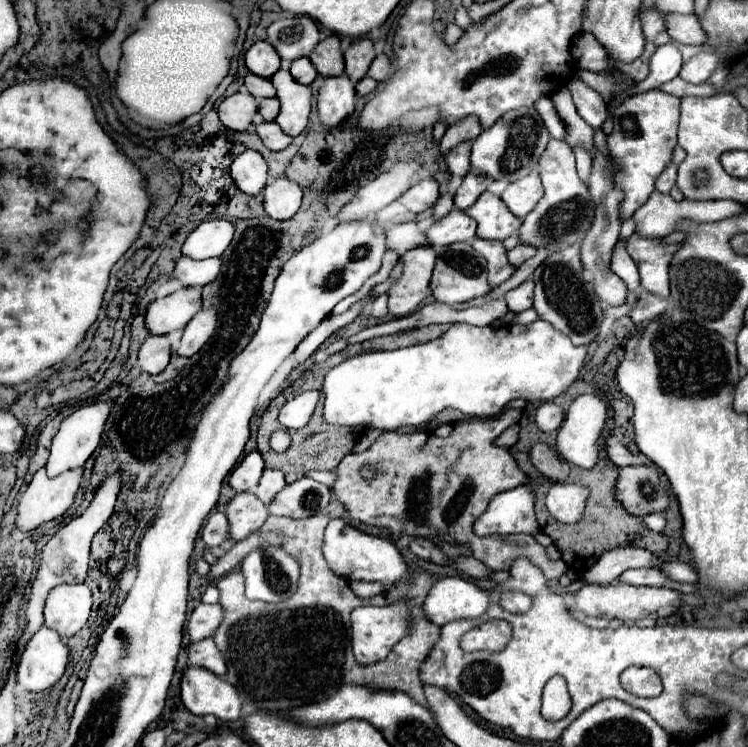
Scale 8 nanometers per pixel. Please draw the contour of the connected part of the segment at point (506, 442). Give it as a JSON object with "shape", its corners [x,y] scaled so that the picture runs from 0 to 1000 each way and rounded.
{"shape":[[[693,568],[676,573],[676,576],[666,584],[666,592],[663,592],[663,594],[666,594],[666,597],[676,597],[676,600],[687,597],[690,589],[693,589],[693,578],[695,578],[695,570],[693,570]]]}

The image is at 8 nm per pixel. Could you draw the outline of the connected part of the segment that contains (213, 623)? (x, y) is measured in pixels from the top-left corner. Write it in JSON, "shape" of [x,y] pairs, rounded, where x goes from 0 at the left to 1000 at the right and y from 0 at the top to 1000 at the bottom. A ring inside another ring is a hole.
{"shape":[[[294,809],[262,811],[262,817],[257,819],[251,838],[249,838],[249,843],[254,849],[254,859],[265,859],[278,851],[286,851],[286,843],[291,841],[294,833],[297,833],[297,811]]]}

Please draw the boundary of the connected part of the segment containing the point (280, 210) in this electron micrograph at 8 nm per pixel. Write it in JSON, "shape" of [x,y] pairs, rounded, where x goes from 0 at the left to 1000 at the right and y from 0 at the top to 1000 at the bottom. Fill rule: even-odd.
{"shape":[[[374,236],[366,244],[361,244],[353,254],[353,278],[356,286],[366,295],[388,295],[404,268],[404,254],[396,244]]]}

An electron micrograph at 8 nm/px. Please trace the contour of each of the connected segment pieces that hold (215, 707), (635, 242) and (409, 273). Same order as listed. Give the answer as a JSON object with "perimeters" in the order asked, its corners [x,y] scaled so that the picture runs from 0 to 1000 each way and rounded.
{"perimeters":[[[[257,889],[243,900],[241,934],[257,956],[283,956],[294,964],[318,964],[324,948],[318,924],[313,924],[299,905],[289,905],[286,900]]],[[[845,313],[837,335],[856,361],[856,383],[882,399],[896,396],[896,348],[912,327],[890,327],[885,319],[853,319]]],[[[559,329],[537,343],[537,369],[519,388],[521,423],[543,423],[561,412],[572,396],[583,337],[578,329]]]]}

